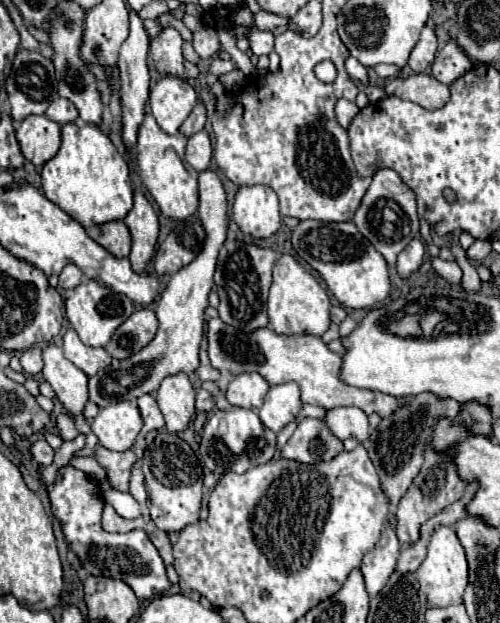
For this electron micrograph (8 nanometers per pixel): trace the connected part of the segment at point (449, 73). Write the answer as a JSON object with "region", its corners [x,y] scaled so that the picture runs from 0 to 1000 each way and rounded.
{"region":[[[900,61],[896,71],[872,87],[872,96],[864,103],[864,122],[876,125],[884,135],[904,135],[928,119],[928,106],[944,106],[944,100],[916,74],[912,61]]]}

